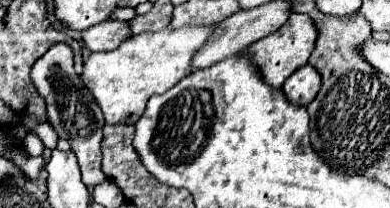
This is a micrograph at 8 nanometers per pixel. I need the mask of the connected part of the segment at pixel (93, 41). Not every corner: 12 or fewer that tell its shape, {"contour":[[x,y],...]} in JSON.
{"contour":[[129,21],[97,23],[81,35],[91,51],[113,51],[133,33]]}

